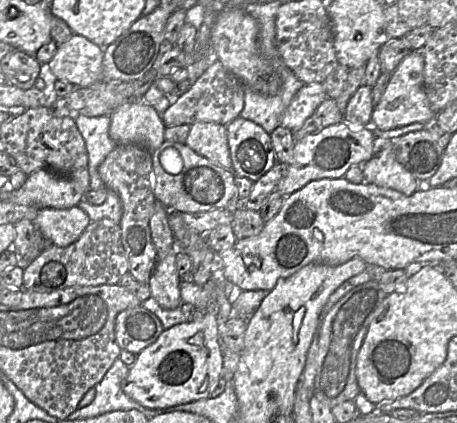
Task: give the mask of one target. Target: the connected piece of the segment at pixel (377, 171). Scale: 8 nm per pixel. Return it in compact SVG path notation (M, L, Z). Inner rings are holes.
M375 138L373 156L362 169L366 183L390 188L406 196L420 190L420 180L398 162L391 139Z

